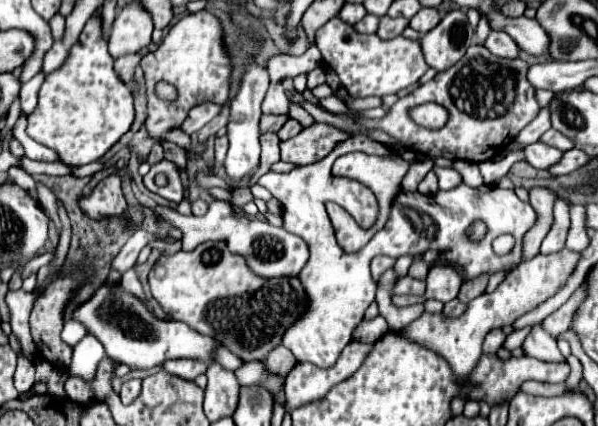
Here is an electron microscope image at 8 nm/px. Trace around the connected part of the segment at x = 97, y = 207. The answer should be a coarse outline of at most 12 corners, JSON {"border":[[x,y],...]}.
{"border":[[119,172],[104,179],[90,195],[80,195],[82,211],[95,219],[95,213],[120,218],[126,211]]}

